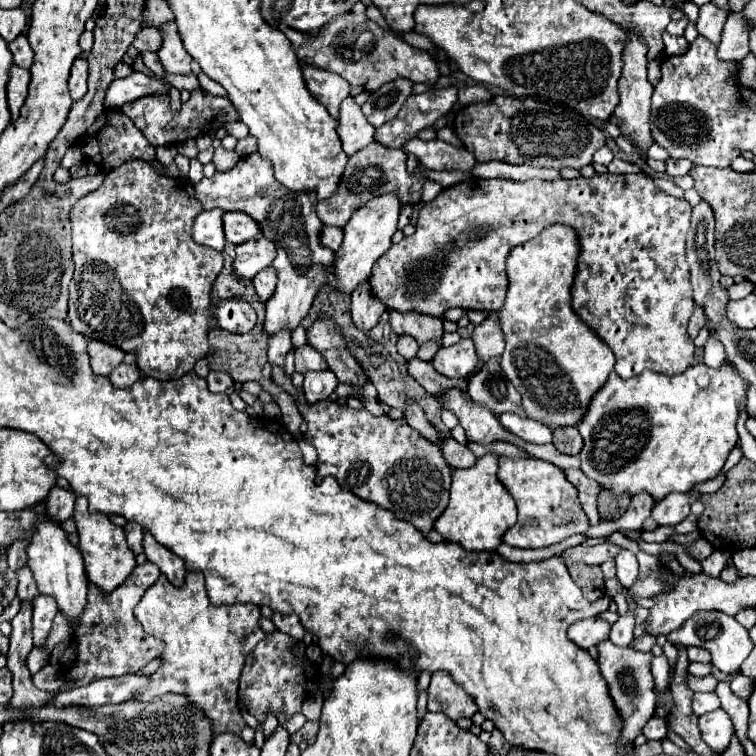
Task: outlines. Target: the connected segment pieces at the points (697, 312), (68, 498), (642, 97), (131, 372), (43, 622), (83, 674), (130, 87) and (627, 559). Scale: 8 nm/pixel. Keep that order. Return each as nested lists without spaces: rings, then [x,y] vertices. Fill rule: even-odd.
[[[695,304],[695,310],[693,310],[693,316],[691,316],[691,320],[689,320],[689,328],[687,328],[687,332],[689,332],[689,336],[691,338],[695,338],[697,336],[697,332],[699,332],[699,328],[705,324],[705,312],[703,312],[703,308],[699,306],[699,304]]]
[[[55,486],[47,496],[47,516],[51,516],[57,522],[65,522],[67,518],[73,516],[75,498],[77,496],[71,490]]]
[[[627,32],[625,50],[623,50],[623,72],[621,72],[621,78],[619,78],[621,100],[615,108],[615,116],[623,122],[621,124],[623,136],[629,136],[631,140],[635,140],[637,148],[641,148],[643,154],[649,148],[649,144],[653,144],[651,130],[649,130],[651,92],[653,92],[653,86],[647,80],[647,48],[643,48],[643,40],[639,40],[639,36],[635,36],[635,32]]]
[[[119,364],[109,376],[109,380],[111,380],[111,384],[115,388],[129,388],[139,378],[141,378],[139,368],[137,366],[129,366],[129,364]]]
[[[39,594],[33,602],[33,644],[43,648],[43,644],[47,642],[53,618],[57,614],[57,604],[53,596],[43,596]]]
[[[145,562],[143,566],[137,566],[135,572],[131,572],[131,576],[127,578],[127,584],[115,588],[115,592],[107,594],[107,592],[99,592],[99,588],[89,588],[87,604],[83,608],[83,614],[73,634],[77,656],[69,666],[63,668],[65,684],[61,686],[61,690],[87,686],[107,676],[139,672],[147,662],[163,654],[163,642],[153,636],[147,636],[141,624],[133,616],[133,608],[141,600],[147,586],[155,584],[159,574],[161,572],[155,564]]]
[[[155,52],[143,54],[143,64],[151,70],[151,74],[135,72],[127,78],[113,80],[105,94],[105,108],[121,106],[125,102],[133,102],[137,98],[149,96],[149,94],[169,94],[171,84],[165,78],[165,70],[159,64],[159,58]]]
[[[623,548],[619,552],[619,556],[615,558],[617,562],[617,580],[623,584],[623,588],[629,588],[633,584],[633,580],[637,578],[637,560],[635,554],[627,548]]]

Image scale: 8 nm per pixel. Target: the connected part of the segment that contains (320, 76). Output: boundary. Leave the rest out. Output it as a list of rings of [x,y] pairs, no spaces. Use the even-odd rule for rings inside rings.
[[[301,64],[301,70],[303,70],[305,86],[311,92],[311,96],[319,104],[323,104],[333,118],[337,118],[339,104],[349,94],[349,88],[351,88],[349,82],[343,80],[339,74],[319,70],[319,68],[309,66],[309,64]]]

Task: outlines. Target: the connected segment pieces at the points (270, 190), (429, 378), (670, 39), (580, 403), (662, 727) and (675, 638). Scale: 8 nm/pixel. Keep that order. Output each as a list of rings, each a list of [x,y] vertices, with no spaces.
[[[253,152],[239,158],[235,168],[229,172],[215,172],[211,178],[203,178],[195,186],[195,196],[203,210],[221,208],[225,212],[249,214],[261,226],[263,234],[275,244],[277,256],[271,266],[277,272],[277,288],[265,302],[265,330],[269,334],[275,334],[285,326],[295,330],[309,312],[315,292],[323,286],[331,286],[331,260],[335,260],[333,250],[323,246],[319,240],[323,224],[315,212],[315,192],[291,192],[289,188],[283,188],[283,184],[273,176],[273,164],[263,160],[259,152]]]
[[[419,358],[409,360],[409,374],[411,374],[433,398],[443,396],[443,392],[447,392],[447,388],[453,388],[453,386],[466,390],[469,383],[467,378],[447,378],[447,376],[439,374],[429,362],[423,362],[423,360],[419,360]]]
[[[663,32],[663,44],[665,44],[667,56],[679,56],[679,54],[687,52],[687,48],[689,48],[689,44],[683,36],[671,36],[667,32]]]
[[[565,224],[547,226],[539,236],[535,236],[525,244],[515,246],[507,256],[509,288],[505,306],[499,310],[507,342],[505,352],[501,356],[501,368],[521,394],[525,414],[531,420],[547,424],[549,428],[577,426],[583,414],[587,412],[593,396],[603,388],[615,366],[615,356],[609,350],[609,346],[587,324],[583,324],[583,320],[579,320],[579,316],[571,308],[571,286],[577,270],[577,256],[579,256],[577,232],[573,228],[567,228]]]
[[[653,716],[653,718],[645,724],[643,734],[645,734],[647,740],[663,740],[663,738],[667,736],[667,720]]]
[[[697,612],[695,616],[691,616],[691,620],[687,620],[687,624],[683,624],[683,628],[671,632],[667,636],[667,640],[671,640],[673,644],[699,646],[699,648],[709,650],[711,652],[711,664],[717,666],[725,674],[739,672],[743,660],[753,650],[753,644],[749,640],[747,630],[743,626],[739,626],[737,620],[733,620],[731,616],[721,614],[721,612]]]

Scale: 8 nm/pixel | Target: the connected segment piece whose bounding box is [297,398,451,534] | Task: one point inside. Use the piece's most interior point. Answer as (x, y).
(381, 460)

